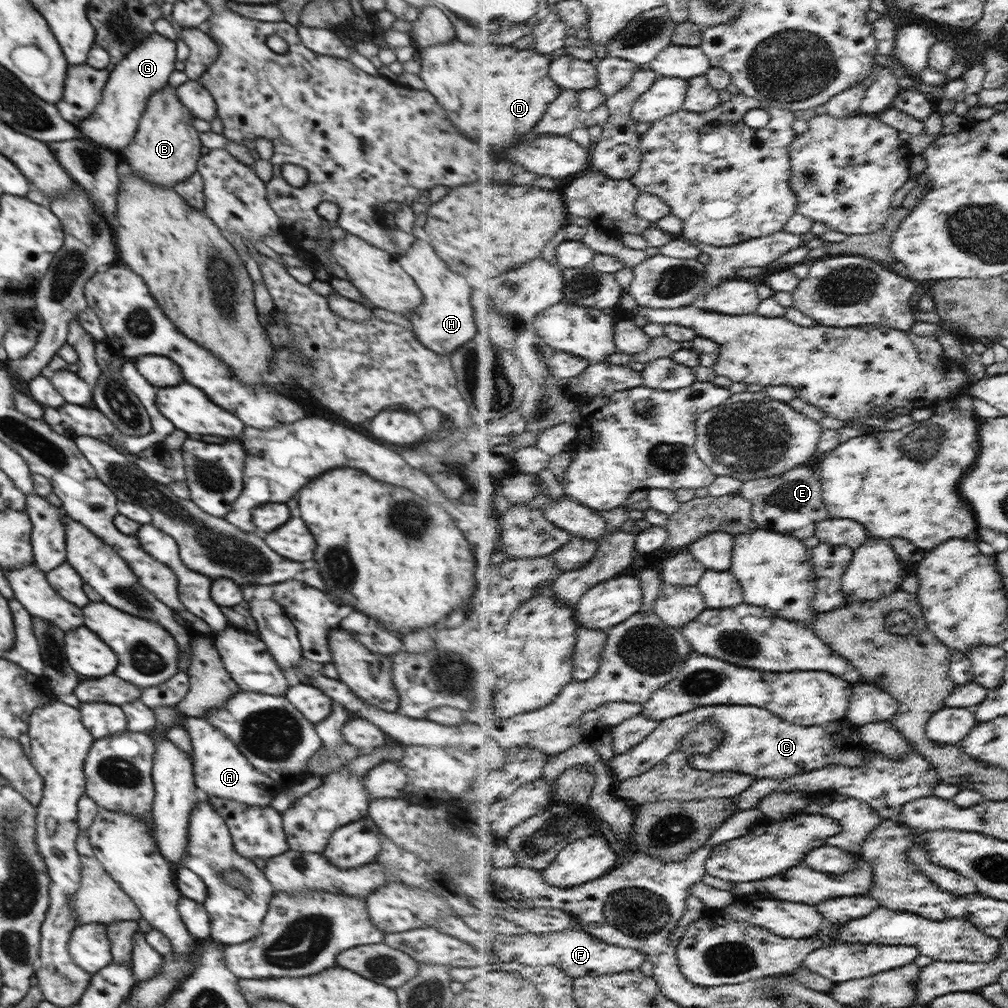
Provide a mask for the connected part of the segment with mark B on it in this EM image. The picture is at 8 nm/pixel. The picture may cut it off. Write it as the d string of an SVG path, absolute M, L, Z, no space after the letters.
M166 84L152 93L140 117L136 134L122 152L134 174L160 186L174 186L190 178L197 171L203 145L199 132L192 124L193 118L190 110L177 97L176 88Z

